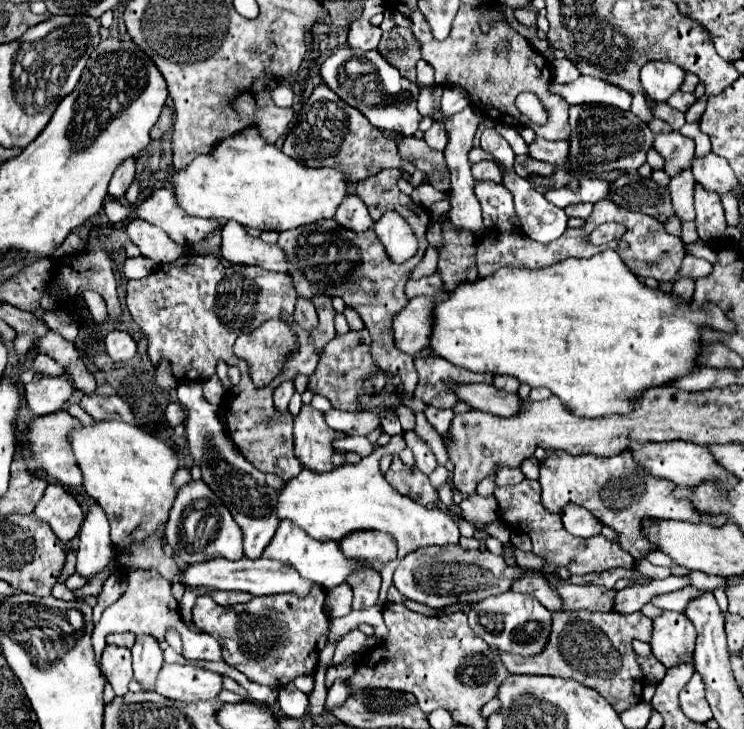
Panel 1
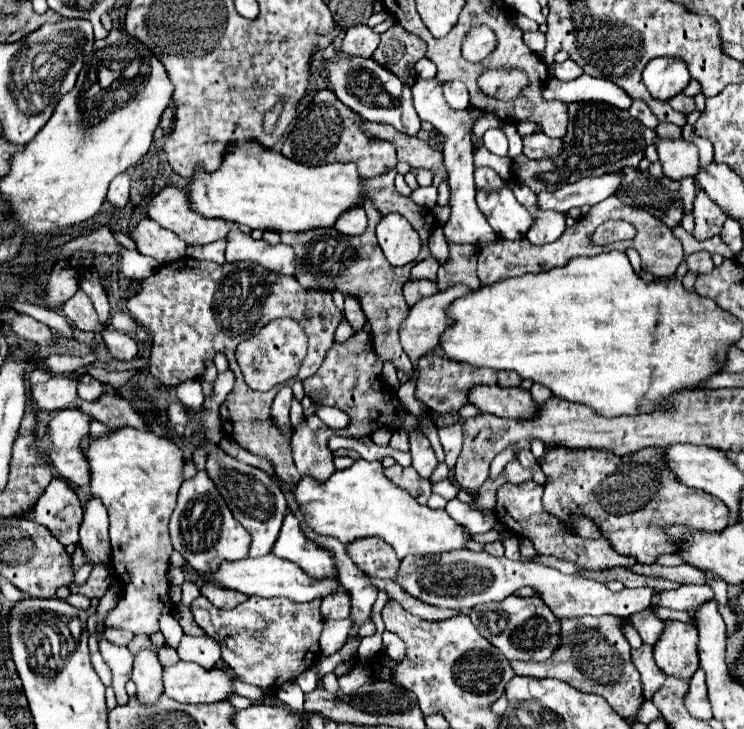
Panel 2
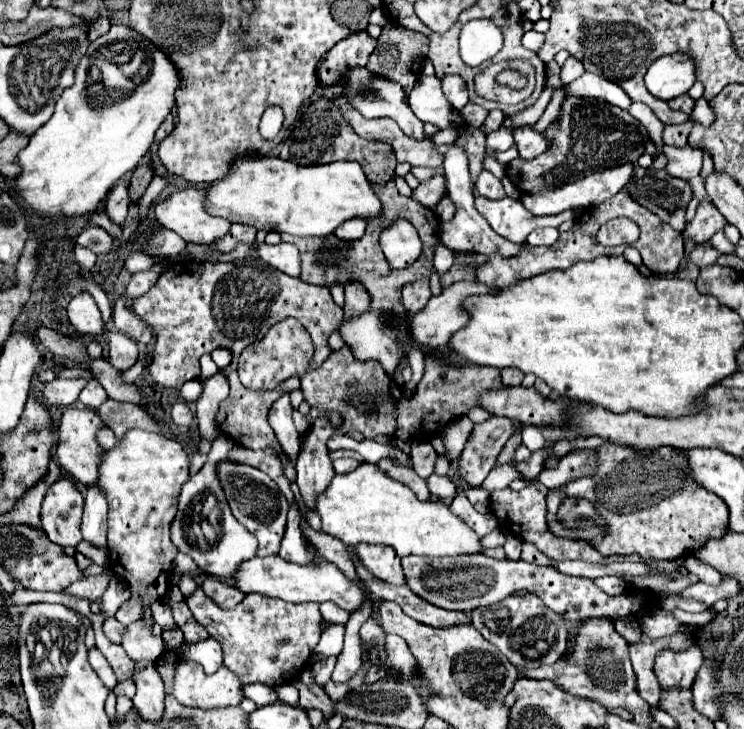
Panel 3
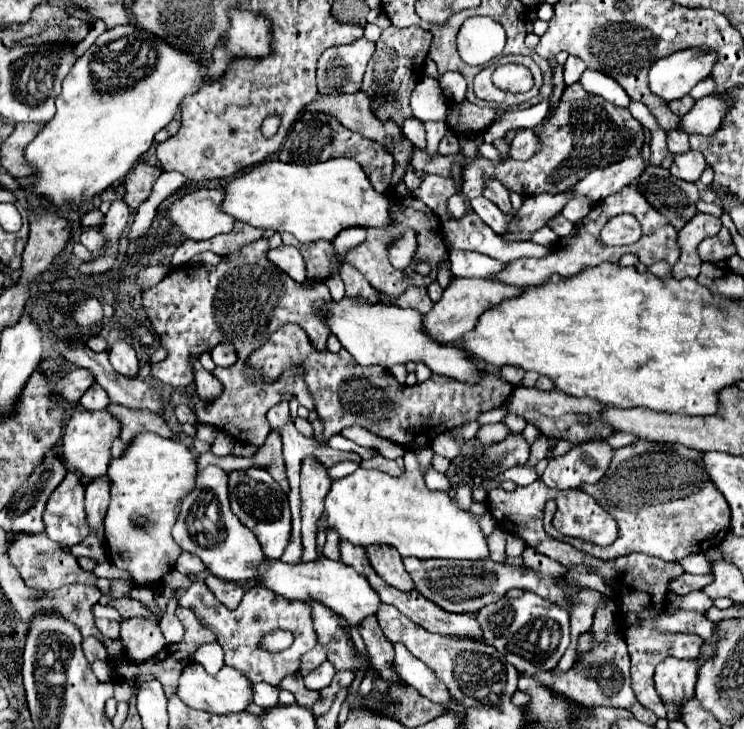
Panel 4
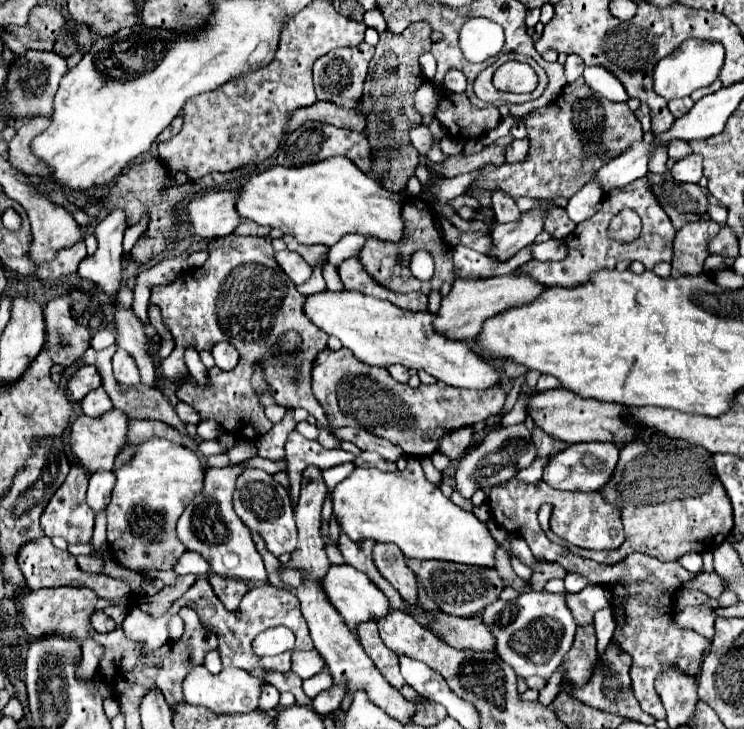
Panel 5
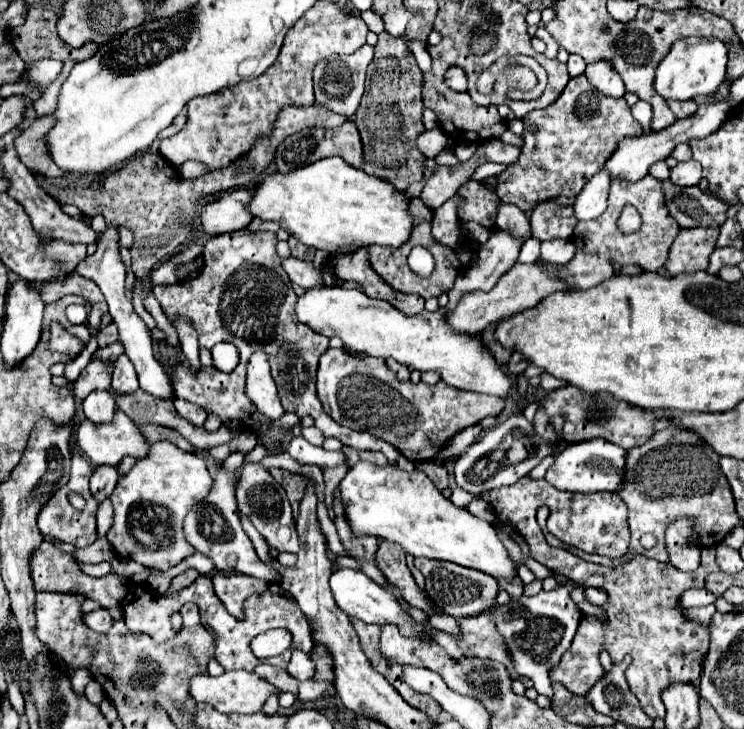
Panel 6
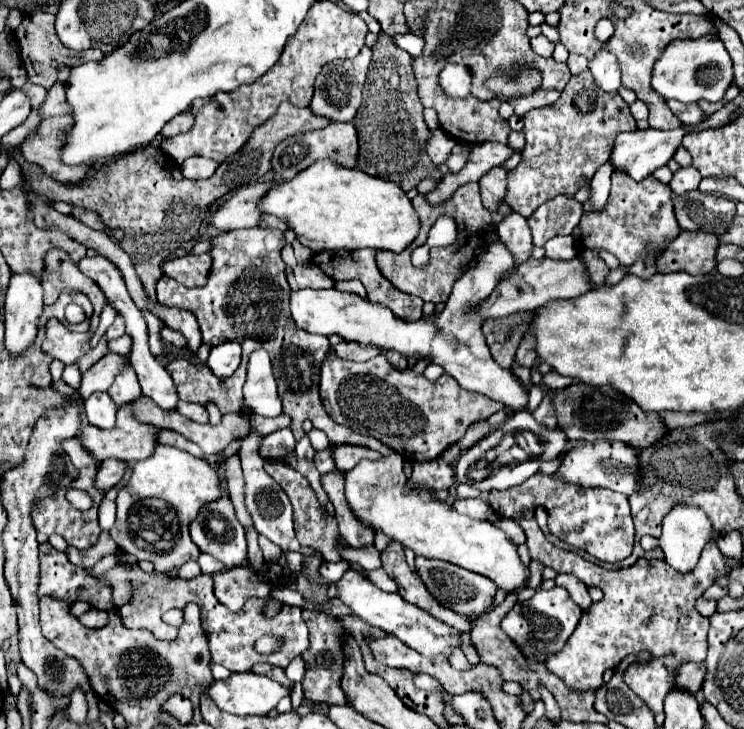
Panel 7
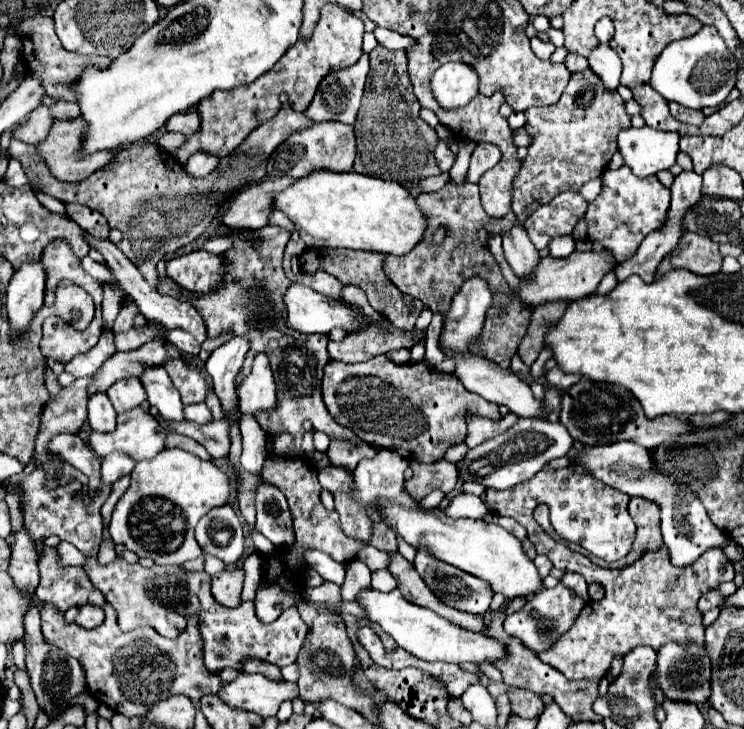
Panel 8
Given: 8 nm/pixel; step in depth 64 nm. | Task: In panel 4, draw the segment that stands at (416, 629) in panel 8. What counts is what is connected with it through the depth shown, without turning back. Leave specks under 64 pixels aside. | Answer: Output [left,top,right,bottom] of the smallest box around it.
[252,512,380,662]

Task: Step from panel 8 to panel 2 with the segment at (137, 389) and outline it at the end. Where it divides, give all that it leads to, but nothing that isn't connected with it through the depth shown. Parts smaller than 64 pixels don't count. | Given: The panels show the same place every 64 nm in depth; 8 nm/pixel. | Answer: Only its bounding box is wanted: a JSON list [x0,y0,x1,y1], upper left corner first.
[104,330,138,362]

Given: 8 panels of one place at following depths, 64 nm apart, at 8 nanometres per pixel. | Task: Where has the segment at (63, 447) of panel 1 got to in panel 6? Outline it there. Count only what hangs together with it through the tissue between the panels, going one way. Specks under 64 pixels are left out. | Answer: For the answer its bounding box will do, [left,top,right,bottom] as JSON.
[76,410,148,466]

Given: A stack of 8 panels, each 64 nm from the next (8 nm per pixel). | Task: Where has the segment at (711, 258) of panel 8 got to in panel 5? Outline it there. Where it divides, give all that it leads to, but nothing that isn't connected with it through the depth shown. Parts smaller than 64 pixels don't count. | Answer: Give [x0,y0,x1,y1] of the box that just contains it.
[672,220,720,276]

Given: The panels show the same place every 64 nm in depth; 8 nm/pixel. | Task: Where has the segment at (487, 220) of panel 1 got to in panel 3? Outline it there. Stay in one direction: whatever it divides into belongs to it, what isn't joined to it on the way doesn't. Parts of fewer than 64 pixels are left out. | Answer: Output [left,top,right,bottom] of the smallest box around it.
[476,196,580,244]

